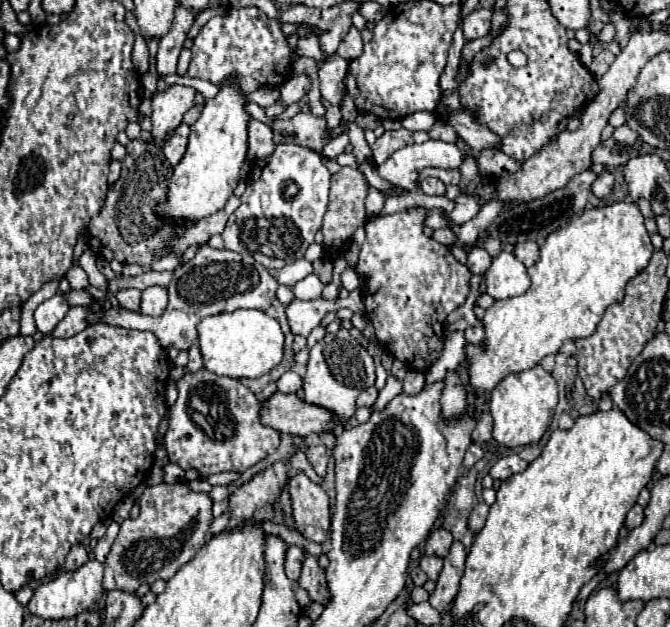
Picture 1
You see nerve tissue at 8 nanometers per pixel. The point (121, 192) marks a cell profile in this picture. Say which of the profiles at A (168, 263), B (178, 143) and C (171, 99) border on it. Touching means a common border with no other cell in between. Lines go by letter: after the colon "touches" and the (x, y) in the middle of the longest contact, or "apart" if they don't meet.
A: touches (163, 256)
B: touches (165, 157)
C: touches (155, 143)

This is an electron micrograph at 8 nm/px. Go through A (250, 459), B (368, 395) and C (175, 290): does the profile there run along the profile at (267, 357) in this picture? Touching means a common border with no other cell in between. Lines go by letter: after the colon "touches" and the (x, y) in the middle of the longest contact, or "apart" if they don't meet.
A: touches (220, 375)
B: apart
C: touches (223, 312)

